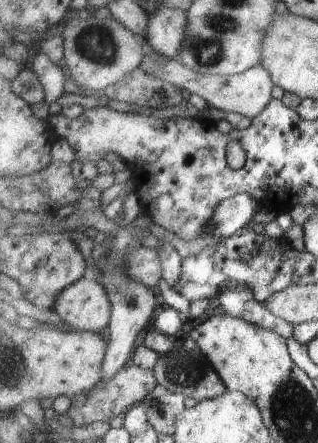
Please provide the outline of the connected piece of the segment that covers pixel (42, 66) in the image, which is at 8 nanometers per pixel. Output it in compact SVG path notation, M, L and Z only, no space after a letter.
M32 46L28 65L39 76L43 84L46 103L59 101L67 93L67 89L65 89L66 75L59 64L56 64L48 55L37 50L38 48Z

